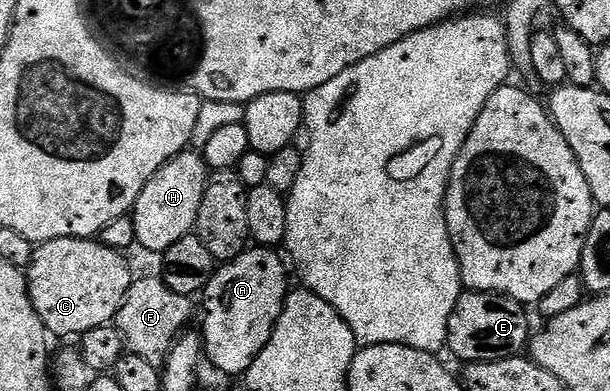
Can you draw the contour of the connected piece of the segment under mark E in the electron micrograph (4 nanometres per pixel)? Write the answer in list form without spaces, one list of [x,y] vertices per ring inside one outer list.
[[[468,290],[461,293],[458,304],[448,325],[447,349],[464,364],[473,362],[497,362],[503,358],[514,358],[525,353],[530,342],[528,314],[525,303],[505,294],[491,294]]]

